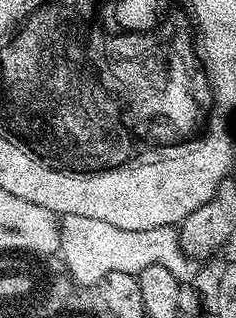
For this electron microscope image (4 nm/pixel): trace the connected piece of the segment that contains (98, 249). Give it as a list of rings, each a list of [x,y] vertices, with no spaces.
[[[61,215],[60,258],[71,280],[79,287],[94,287],[108,271],[128,271],[137,275],[144,267],[163,265],[176,275],[179,283],[194,280],[195,258],[189,257],[178,242],[175,226],[152,227],[148,231],[124,231],[100,219],[84,219],[84,215]]]

